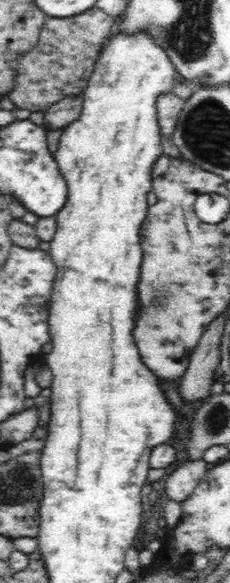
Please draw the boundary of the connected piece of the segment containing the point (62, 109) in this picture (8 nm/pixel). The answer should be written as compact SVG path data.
M67 95L64 100L50 105L43 113L43 128L47 132L52 130L63 130L75 120L78 120L81 113L80 95Z

